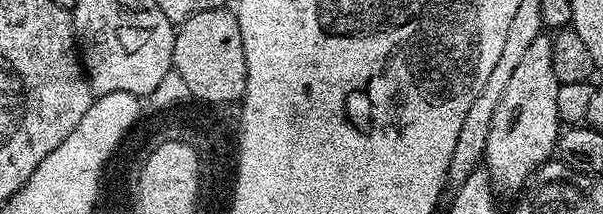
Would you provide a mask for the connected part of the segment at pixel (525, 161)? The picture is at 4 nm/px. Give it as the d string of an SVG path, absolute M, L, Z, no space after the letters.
M543 34L532 42L532 46L528 46L508 86L504 86L504 94L500 94L500 102L492 114L484 168L490 173L490 181L499 193L517 193L525 189L530 175L551 159L558 147L560 121L556 114L556 94L559 83L552 70L553 45L553 39Z

